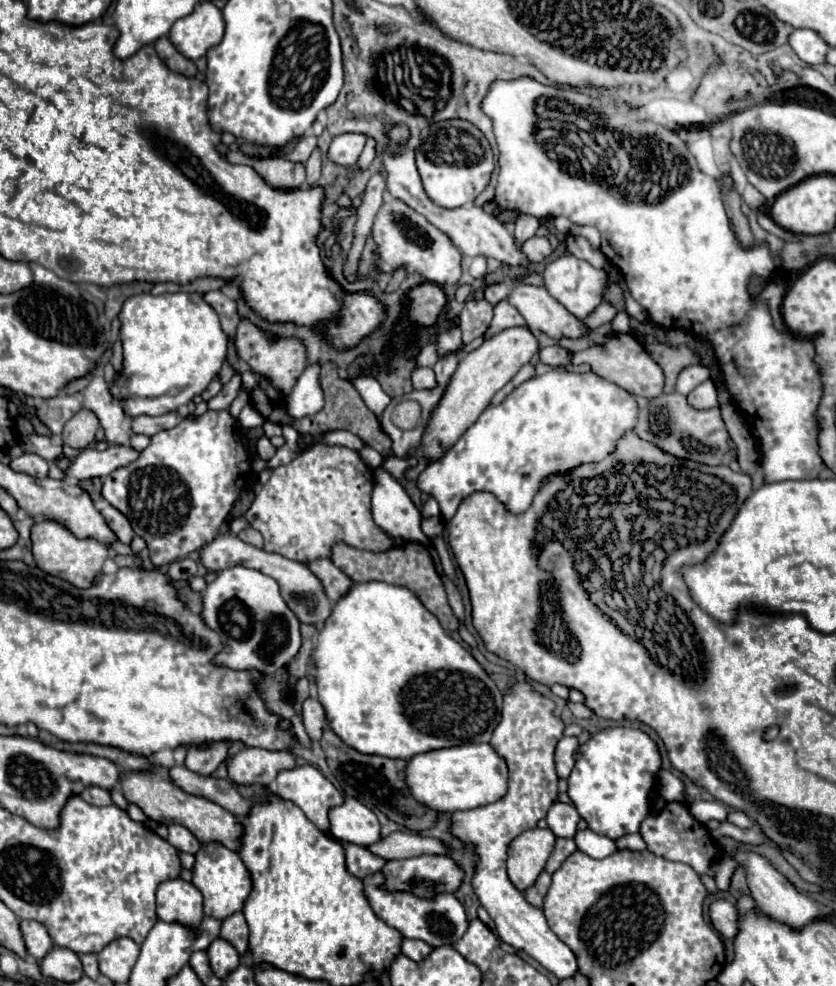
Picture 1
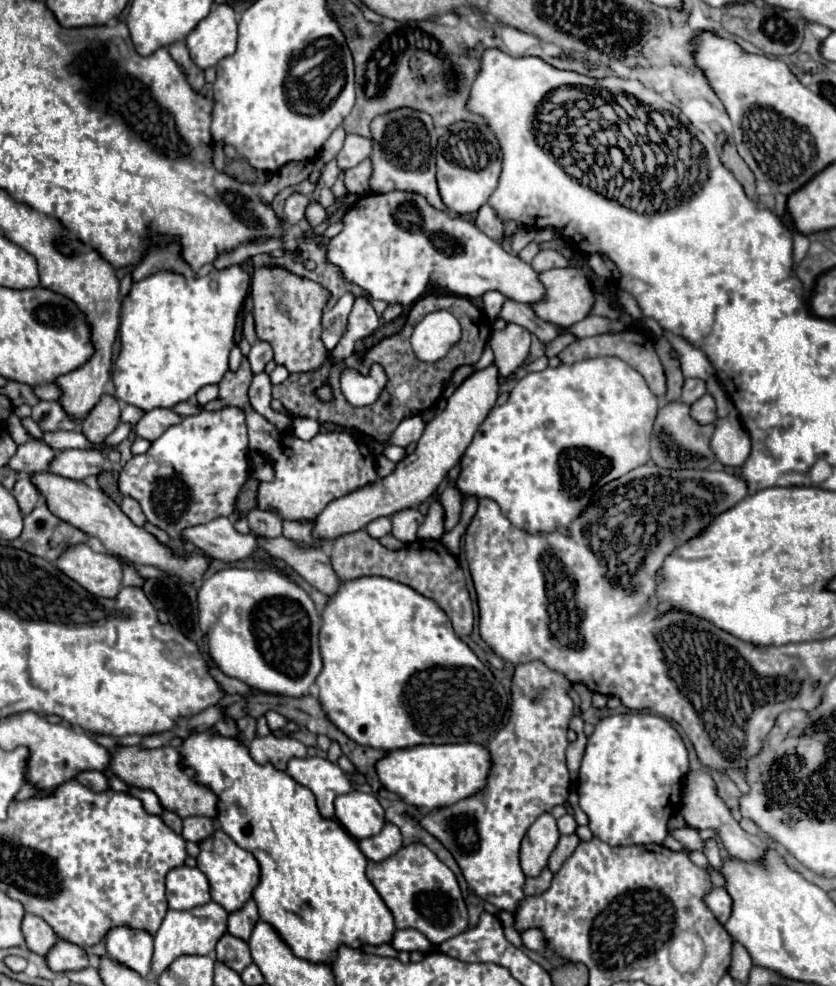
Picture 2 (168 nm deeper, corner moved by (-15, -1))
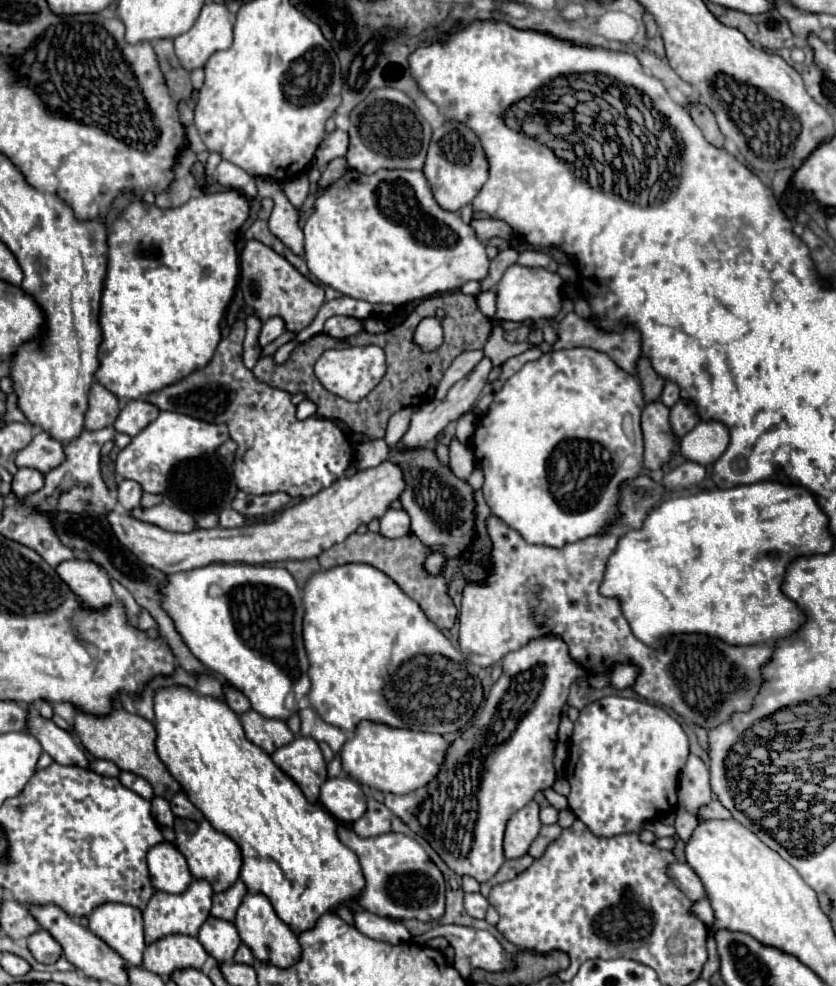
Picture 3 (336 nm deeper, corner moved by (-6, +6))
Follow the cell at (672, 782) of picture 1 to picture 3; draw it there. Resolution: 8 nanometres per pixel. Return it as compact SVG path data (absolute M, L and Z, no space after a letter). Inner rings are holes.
M690 755L682 775L680 775L680 787L678 787L678 805L692 815L696 815L698 807L710 803L712 789L708 783L708 767L700 761L700 757Z

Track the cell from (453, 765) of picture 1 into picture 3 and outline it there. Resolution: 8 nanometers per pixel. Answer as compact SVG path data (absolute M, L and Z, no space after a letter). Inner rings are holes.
M360 721L354 729L354 737L342 745L340 761L342 761L344 773L362 785L374 787L382 793L410 793L426 785L426 781L430 781L434 773L438 773L438 765L442 765L444 751L446 751L446 741L440 735L424 733L424 731L410 731L410 729L396 729L384 723L376 723L376 721Z

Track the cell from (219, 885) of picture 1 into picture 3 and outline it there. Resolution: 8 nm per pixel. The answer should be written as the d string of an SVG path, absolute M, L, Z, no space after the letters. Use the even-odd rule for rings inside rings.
M176 817L174 833L176 833L176 847L186 857L192 877L206 877L206 881L210 881L210 885L216 893L220 893L222 889L228 889L238 879L238 873L242 867L240 849L230 837L216 831L210 825L210 821L204 819L200 823L196 823L192 819Z

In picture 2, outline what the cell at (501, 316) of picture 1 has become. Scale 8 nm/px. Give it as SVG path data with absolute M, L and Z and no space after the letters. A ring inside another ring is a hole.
M509 322L503 330L493 330L489 346L495 352L495 364L499 366L501 378L515 372L529 354L531 332L519 324Z

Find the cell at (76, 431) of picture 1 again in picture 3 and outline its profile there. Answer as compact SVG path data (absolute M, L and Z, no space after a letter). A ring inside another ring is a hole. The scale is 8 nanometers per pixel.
M94 383L90 387L90 403L88 403L88 413L86 413L86 429L104 429L114 425L116 417L120 413L118 397L110 393L106 387L100 383Z

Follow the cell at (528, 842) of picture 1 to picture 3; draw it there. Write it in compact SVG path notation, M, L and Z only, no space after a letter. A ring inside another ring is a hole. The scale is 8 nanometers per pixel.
M530 801L522 809L518 809L506 823L504 831L504 857L514 859L528 853L530 843L538 837L542 827L538 819L538 803Z

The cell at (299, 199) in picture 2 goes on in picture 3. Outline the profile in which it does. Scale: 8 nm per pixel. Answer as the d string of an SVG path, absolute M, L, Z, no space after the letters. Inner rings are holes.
M262 181L262 183L258 183L258 189L262 191L262 195L274 199L274 211L268 219L268 227L272 231L272 235L276 235L294 255L304 257L304 233L300 227L300 217L314 206L316 199L326 188L310 194L307 203L301 209L296 209L276 185L268 185L266 181Z

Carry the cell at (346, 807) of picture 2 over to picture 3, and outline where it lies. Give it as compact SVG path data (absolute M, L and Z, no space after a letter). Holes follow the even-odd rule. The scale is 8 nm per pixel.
M344 775L324 781L320 787L320 803L342 823L354 823L366 813L366 795L362 787Z

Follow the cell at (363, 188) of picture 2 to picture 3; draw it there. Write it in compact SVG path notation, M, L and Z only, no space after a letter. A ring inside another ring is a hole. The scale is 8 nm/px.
M344 157L334 159L334 161L328 165L328 169L322 173L322 177L320 177L320 181L318 181L318 187L322 189L322 187L330 185L330 181L336 181L346 169L348 169L348 165L346 165L346 159L344 159Z

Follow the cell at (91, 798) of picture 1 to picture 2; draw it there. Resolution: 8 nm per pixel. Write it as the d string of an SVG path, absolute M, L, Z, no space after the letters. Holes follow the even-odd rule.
M81 772L77 776L77 780L83 786L87 786L89 790L93 790L93 792L105 792L105 790L109 790L109 780L107 780L107 776L103 772Z

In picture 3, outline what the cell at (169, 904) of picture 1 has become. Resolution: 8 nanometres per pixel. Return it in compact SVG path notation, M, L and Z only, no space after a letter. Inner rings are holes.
M168 841L150 847L146 861L154 889L166 889L166 893L182 893L182 889L186 889L186 885L192 881L186 859Z

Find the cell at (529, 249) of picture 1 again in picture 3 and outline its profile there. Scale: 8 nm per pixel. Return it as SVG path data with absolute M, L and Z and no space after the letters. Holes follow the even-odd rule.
M534 249L522 251L520 257L518 257L518 263L524 265L524 267L542 267L542 269L548 269L548 271L556 271L556 267L558 267L552 257L548 257L542 251L534 251Z

